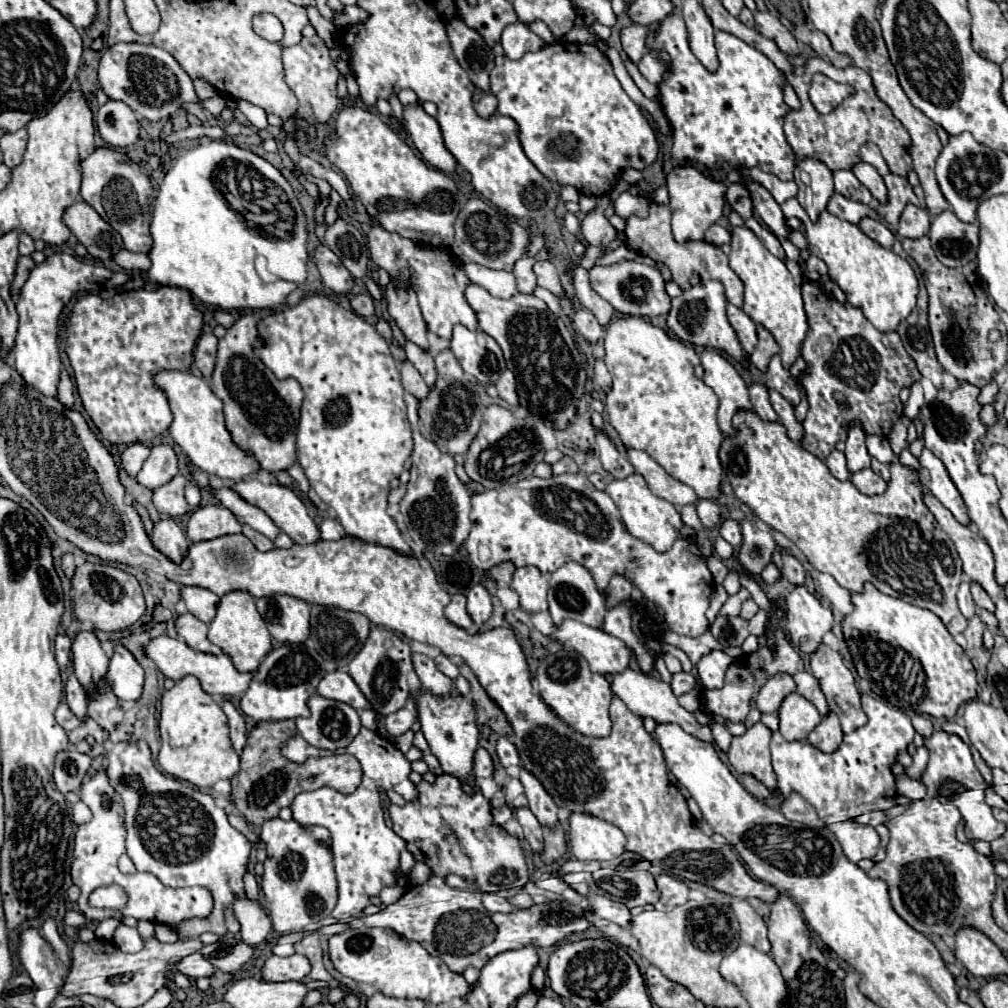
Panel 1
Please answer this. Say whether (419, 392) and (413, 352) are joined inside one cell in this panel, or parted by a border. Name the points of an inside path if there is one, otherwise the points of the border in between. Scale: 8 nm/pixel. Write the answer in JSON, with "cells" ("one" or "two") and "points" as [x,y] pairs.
{"cells":"two","points":[[406,360],[409,360],[417,368],[417,371],[419,371],[421,377],[423,377],[423,381],[425,381],[427,387],[429,387],[430,390]]}

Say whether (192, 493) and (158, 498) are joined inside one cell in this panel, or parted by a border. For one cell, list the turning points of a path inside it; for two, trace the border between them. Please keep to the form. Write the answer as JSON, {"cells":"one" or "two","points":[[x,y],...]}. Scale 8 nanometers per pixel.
{"cells":"two","points":[[190,480],[189,484],[185,487],[184,494],[187,503],[190,505],[191,510]]}

